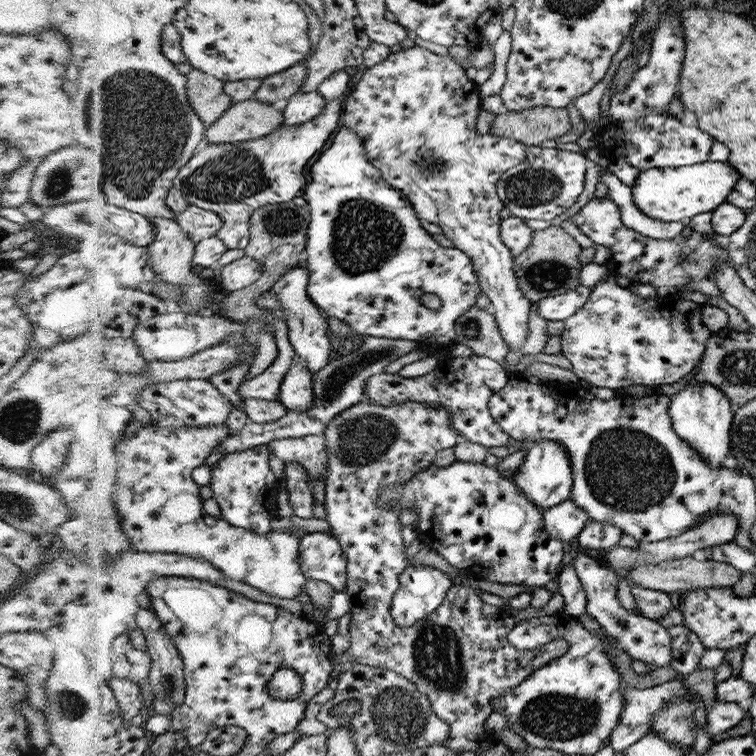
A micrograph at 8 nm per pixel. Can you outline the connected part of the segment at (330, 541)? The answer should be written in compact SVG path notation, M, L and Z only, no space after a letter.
M308 533L302 539L303 571L306 576L328 582L337 591L347 587L347 558L332 533Z

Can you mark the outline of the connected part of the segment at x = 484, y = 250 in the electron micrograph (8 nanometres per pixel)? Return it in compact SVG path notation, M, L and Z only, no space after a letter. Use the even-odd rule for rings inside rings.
M415 46L404 48L400 50L400 52L391 53L386 60L364 72L362 79L360 79L360 82L358 82L358 85L356 85L350 95L347 96L343 104L340 127L354 130L354 132L360 136L360 140L363 140L367 148L369 160L376 168L379 168L383 179L388 184L398 189L413 204L413 208L418 216L424 217L424 220L432 222L432 224L436 224L436 226L440 226L443 230L443 234L453 242L457 249L468 253L468 256L471 257L475 263L475 270L479 276L481 294L486 294L488 300L491 300L490 309L494 313L495 319L498 321L498 327L502 330L503 339L506 341L507 347L512 351L521 348L526 338L529 336L528 312L530 312L531 301L524 297L518 287L515 276L515 256L511 253L511 249L503 243L500 210L502 210L505 205L498 195L498 182L506 171L515 167L517 164L523 163L524 160L527 159L528 146L519 141L496 137L489 133L484 136L476 134L476 116L478 116L478 112L480 112L480 90L478 90L477 82L472 82L472 84L468 82L466 70L460 68L454 60L450 60L448 55L438 56L438 54L432 54L432 52L426 50L426 48Z

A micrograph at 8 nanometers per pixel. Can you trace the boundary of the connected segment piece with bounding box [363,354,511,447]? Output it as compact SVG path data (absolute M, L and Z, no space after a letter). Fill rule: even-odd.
M482 355L446 356L434 370L417 378L385 372L369 376L363 386L363 398L380 406L390 406L395 402L427 402L433 406L443 406L451 412L451 425L462 440L485 447L506 446L510 444L511 436L492 418L488 403L492 394L506 384L510 375L499 362Z

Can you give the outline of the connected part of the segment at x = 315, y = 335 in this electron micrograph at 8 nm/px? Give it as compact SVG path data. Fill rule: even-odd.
M298 265L294 271L287 273L274 286L274 290L280 295L284 308L289 312L289 326L291 328L291 341L297 354L301 356L308 368L318 375L321 370L327 368L332 360L332 337L329 333L331 322L328 315L313 301L309 293L310 278L312 273L306 265Z

